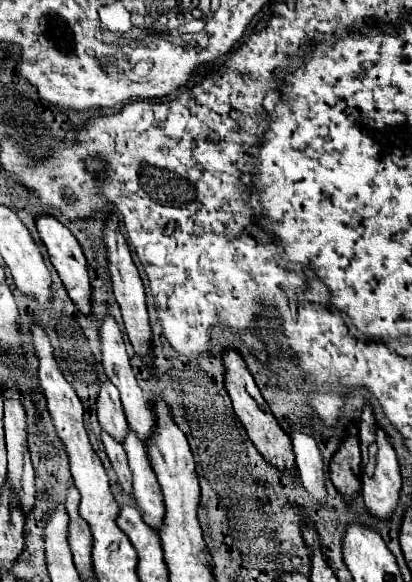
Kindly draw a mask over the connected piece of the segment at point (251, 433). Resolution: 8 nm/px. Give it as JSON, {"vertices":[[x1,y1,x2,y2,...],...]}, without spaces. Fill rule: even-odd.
{"vertices":[[230,347,230,349,224,349,222,351,222,363,224,363,224,369,226,369,226,379,224,379,224,385,226,385,226,391,232,399,232,405,234,405,234,413,238,415,238,419,242,421,242,425,246,427,246,433,248,437,252,439,252,443,256,445,256,449,264,455,264,459,280,469,294,469,296,463,294,463,294,455,292,455,292,443,288,439,288,435,280,429,278,421,274,419,268,403,264,401,264,397,260,395,260,389,256,385,256,381,252,379,246,363,244,363,244,357,238,349]]}

